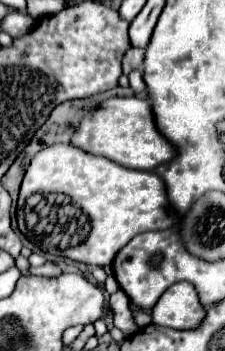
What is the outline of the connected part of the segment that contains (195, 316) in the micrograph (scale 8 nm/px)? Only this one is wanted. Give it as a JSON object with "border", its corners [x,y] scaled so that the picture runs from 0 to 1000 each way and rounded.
{"border":[[[836,801],[773,806],[729,829],[676,880],[676,915],[756,937],[871,937],[907,915],[916,880],[898,875],[871,823]]]}

